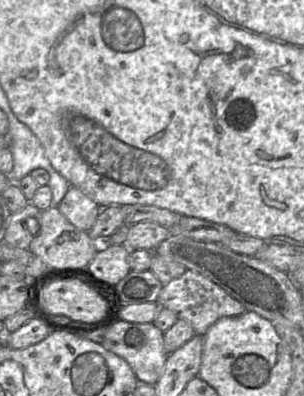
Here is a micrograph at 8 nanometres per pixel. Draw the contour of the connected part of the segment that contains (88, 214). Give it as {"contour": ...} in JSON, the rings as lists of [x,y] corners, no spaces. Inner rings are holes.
{"contour":[[[71,186],[58,209],[76,228],[90,232],[101,207],[78,188]]]}

